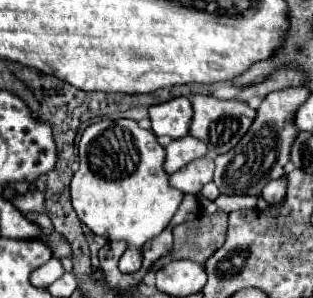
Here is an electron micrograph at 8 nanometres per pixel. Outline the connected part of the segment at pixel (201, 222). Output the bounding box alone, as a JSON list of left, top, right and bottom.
[151,210,227,272]

